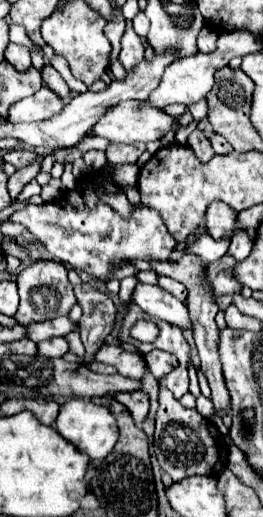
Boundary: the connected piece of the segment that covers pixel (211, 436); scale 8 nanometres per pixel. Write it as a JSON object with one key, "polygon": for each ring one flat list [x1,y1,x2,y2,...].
{"polygon":[[160,388,158,402,160,406,156,414,154,454,160,462,160,468,170,474,174,482,188,476,218,476,228,462,228,452,216,424,200,416,194,408,184,408,166,388]]}

